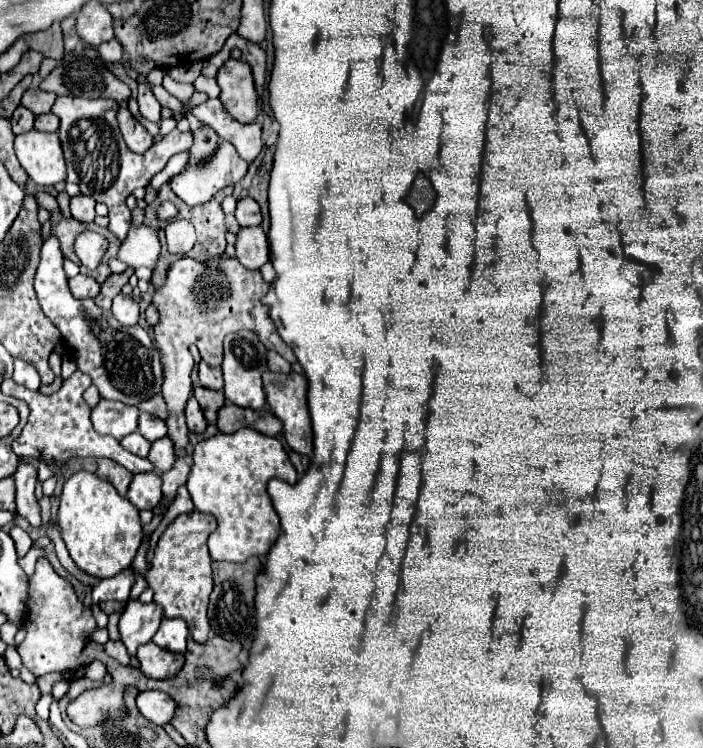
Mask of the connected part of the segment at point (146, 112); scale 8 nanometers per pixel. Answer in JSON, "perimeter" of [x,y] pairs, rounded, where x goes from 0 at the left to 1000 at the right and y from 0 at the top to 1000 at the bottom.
{"perimeter":[[[198,112],[198,126],[195,126],[195,136],[198,136],[198,147],[201,147],[201,155],[215,160],[215,163],[226,163],[229,155],[229,142],[226,136],[220,134],[218,123],[215,123],[215,115],[212,112]]]}

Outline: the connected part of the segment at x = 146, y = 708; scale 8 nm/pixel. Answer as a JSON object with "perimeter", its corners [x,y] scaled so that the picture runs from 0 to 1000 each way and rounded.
{"perimeter":[[[206,922],[195,930],[195,947],[212,965],[232,971],[246,960],[249,936],[243,936],[229,922]]]}

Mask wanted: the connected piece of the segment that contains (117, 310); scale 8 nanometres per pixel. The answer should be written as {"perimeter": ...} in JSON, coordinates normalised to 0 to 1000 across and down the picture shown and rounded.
{"perimeter":[[[178,393],[164,396],[161,401],[161,422],[175,433],[175,436],[189,436],[198,428],[198,406]]]}

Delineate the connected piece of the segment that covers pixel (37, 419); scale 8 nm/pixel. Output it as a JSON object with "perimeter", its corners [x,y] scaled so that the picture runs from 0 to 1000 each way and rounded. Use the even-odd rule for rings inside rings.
{"perimeter":[[[112,495],[104,497],[101,505],[90,508],[90,516],[73,529],[55,527],[55,521],[44,524],[36,516],[21,513],[18,508],[7,508],[1,513],[4,527],[36,535],[41,540],[41,548],[44,548],[41,564],[36,567],[30,583],[18,591],[18,604],[27,607],[27,610],[44,610],[44,612],[50,612],[55,618],[55,639],[53,639],[55,644],[70,642],[90,618],[95,618],[98,612],[107,612],[107,610],[112,610],[112,612],[121,612],[121,610],[158,612],[158,615],[169,618],[172,623],[178,623],[189,634],[220,628],[218,620],[209,612],[198,612],[198,610],[181,604],[169,594],[169,588],[164,588],[158,583],[144,583],[144,580],[138,580],[132,575],[129,561],[127,561],[129,545],[118,535],[118,524],[127,516],[129,516],[129,505],[121,497],[112,497]]]}

